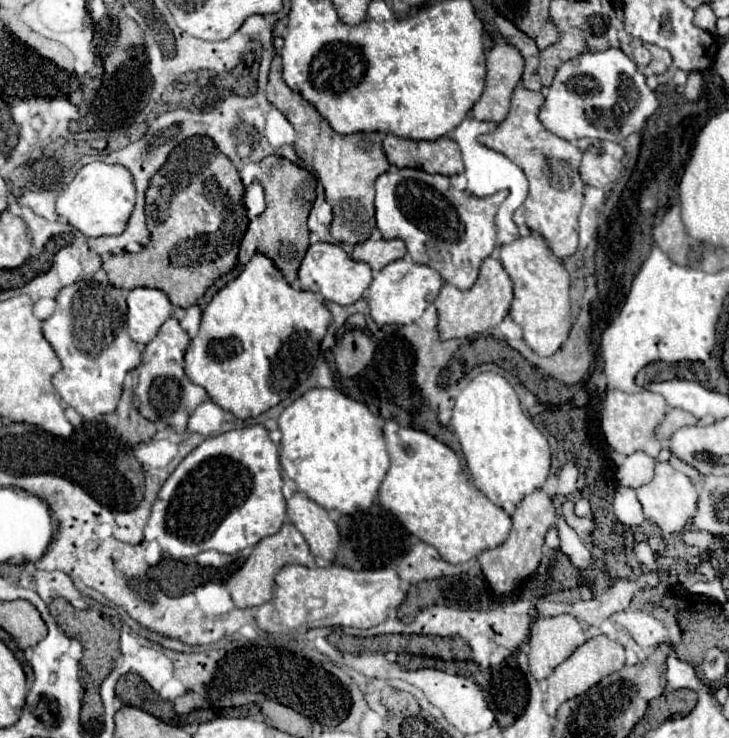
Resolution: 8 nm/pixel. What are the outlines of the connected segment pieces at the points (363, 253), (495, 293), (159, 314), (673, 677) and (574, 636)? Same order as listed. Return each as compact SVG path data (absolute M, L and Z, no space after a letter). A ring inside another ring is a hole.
M365 240L361 244L355 246L351 258L353 260L359 260L359 262L365 262L369 264L375 272L381 270L383 266L387 266L389 262L393 260L399 260L399 258L405 258L407 254L407 248L405 248L405 242L403 240Z
M493 256L485 258L481 264L479 278L469 290L459 290L451 284L443 284L443 288L435 300L435 308L439 312L437 328L441 334L441 340L465 338L465 336L485 332L491 326L497 326L507 316L511 300L513 300L513 282L511 282L509 274L505 272L505 268L501 266L499 260L495 260Z
M133 288L127 292L127 330L137 344L149 344L171 316L171 302L161 290Z
M673 652L667 658L667 684L669 688L691 688L691 690L697 690L701 686L693 666L689 662L679 660Z
M569 614L537 618L529 634L529 670L533 678L547 678L585 640L581 624Z

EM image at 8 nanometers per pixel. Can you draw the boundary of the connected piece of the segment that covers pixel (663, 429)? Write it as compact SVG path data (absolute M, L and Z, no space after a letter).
M671 408L665 416L665 420L659 424L659 430L655 430L655 436L661 442L667 442L671 438L671 434L675 434L675 430L687 426L687 424L697 424L697 418L681 408Z

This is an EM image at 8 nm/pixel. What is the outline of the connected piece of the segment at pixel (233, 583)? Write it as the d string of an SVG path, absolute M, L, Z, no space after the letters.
M285 522L277 534L267 536L259 544L255 544L253 552L249 554L245 564L231 576L231 580L227 582L227 588L231 592L235 606L237 608L251 608L251 606L265 604L273 596L273 590L275 590L273 576L285 564L303 564L309 568L315 566L315 558L311 556L305 538L299 534L299 530L291 522Z

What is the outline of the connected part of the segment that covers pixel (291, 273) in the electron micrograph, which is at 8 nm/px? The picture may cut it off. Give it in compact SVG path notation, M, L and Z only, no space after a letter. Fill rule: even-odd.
M267 156L261 164L263 170L263 186L265 186L265 198L267 198L267 208L263 214L259 214L255 220L249 222L247 232L241 240L239 246L239 266L232 272L222 276L206 291L202 301L202 310L208 304L213 296L229 282L236 278L243 269L243 264L255 254L255 252L263 252L265 256L269 256L275 266L283 272L283 276L287 278L287 282L291 286L297 284L297 270L301 266L301 260L309 248L309 228L307 228L307 216L309 210L315 202L315 188L317 188L317 180L311 172L307 172L305 168L289 162L283 156ZM263 164L273 164L271 174L267 178L269 166Z

